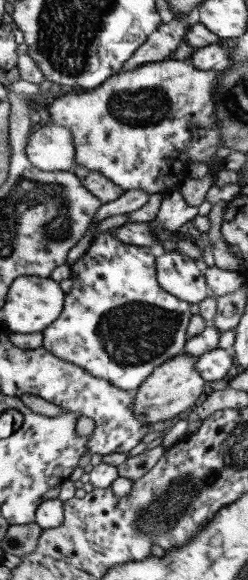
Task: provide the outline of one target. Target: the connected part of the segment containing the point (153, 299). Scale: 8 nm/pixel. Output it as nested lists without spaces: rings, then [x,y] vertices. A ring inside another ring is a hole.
[[[100,227],[88,250],[70,266],[73,287],[65,294],[62,314],[42,331],[43,348],[66,362],[80,366],[86,373],[102,378],[122,390],[134,391],[157,366],[186,351],[188,344],[189,302],[160,288],[156,278],[156,257],[149,247],[124,243],[113,236],[112,228]]]

